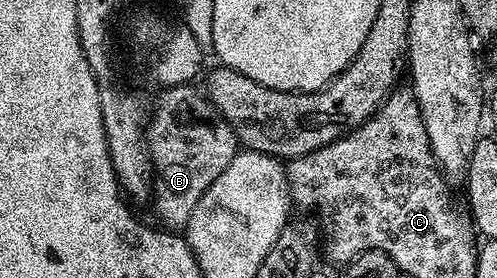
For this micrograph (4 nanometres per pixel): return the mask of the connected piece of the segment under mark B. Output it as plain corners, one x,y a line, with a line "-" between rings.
189,83
163,88
146,127
146,150
150,153
152,170
152,206
158,216
157,224
166,231
185,230
204,191
220,179
224,167
228,167
240,151
232,126
218,114
209,96
196,86

